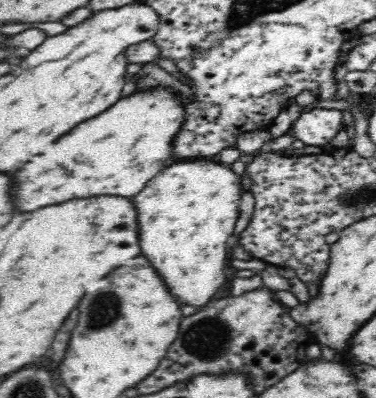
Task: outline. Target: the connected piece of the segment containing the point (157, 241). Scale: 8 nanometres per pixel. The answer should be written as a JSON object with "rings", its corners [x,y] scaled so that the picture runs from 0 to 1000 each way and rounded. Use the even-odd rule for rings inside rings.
{"rings":[[[580,394],[452,410],[351,495],[370,548],[370,613],[481,756],[545,766],[598,711],[593,676],[612,658],[614,598],[649,477],[630,430]]]}

